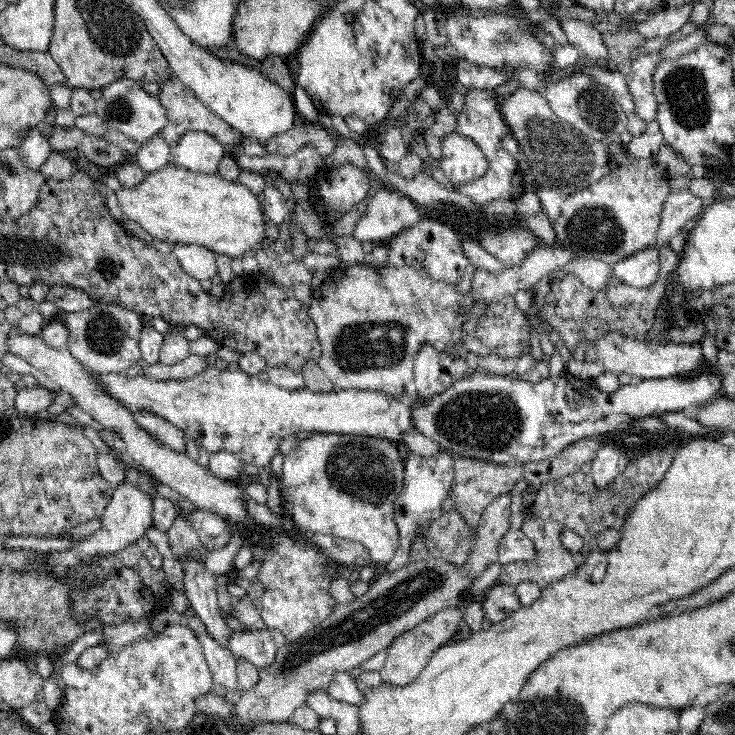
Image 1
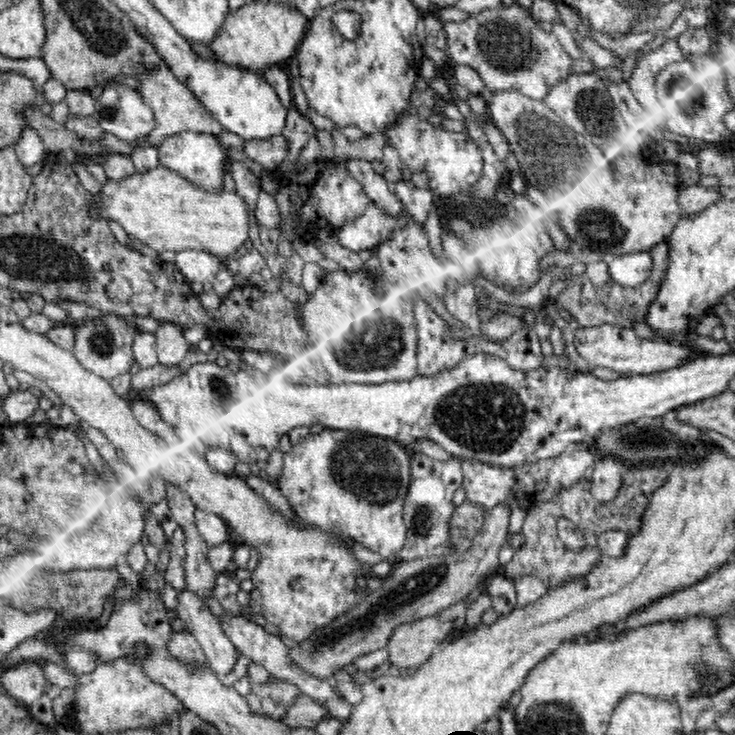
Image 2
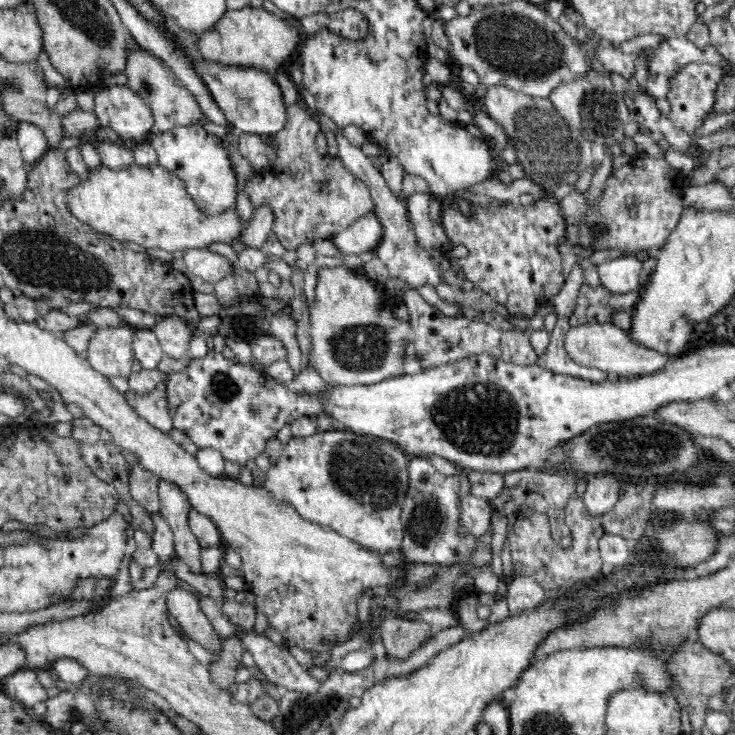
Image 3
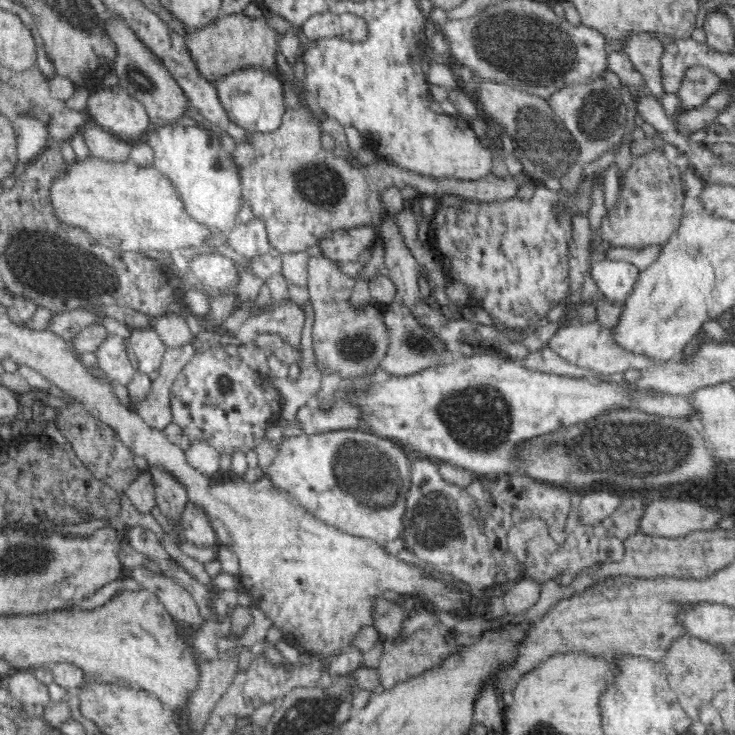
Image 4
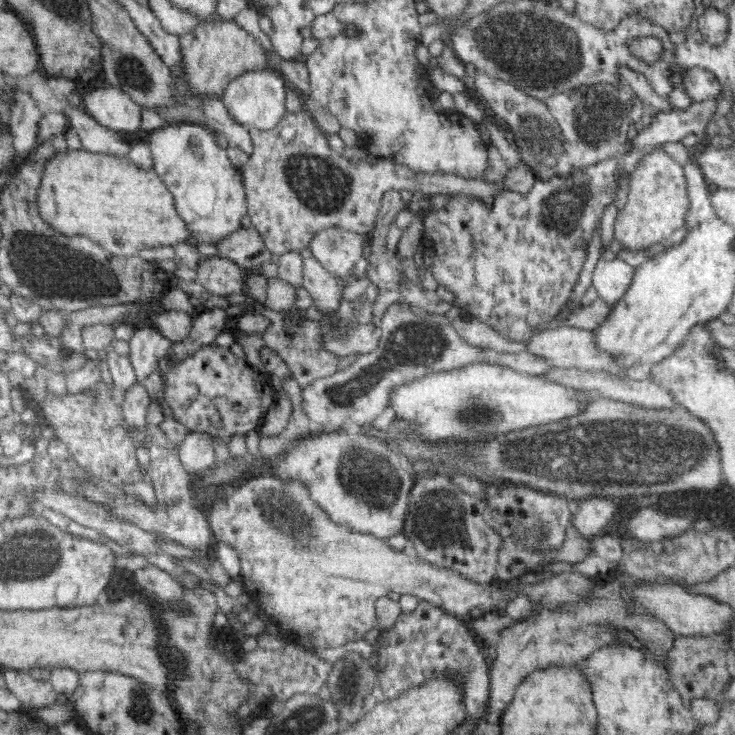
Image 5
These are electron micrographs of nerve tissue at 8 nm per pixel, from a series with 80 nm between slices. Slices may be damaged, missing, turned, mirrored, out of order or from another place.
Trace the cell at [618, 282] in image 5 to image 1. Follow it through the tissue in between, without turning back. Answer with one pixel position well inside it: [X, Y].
[640, 270]

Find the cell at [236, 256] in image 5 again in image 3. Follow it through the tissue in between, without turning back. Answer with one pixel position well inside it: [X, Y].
[254, 236]

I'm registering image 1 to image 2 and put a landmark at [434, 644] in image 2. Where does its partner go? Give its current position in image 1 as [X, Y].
[430, 647]

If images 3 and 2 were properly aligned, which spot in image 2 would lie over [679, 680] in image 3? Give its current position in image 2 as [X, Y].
[683, 677]

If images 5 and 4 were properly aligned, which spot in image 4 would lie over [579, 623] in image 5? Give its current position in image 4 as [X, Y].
[579, 623]

